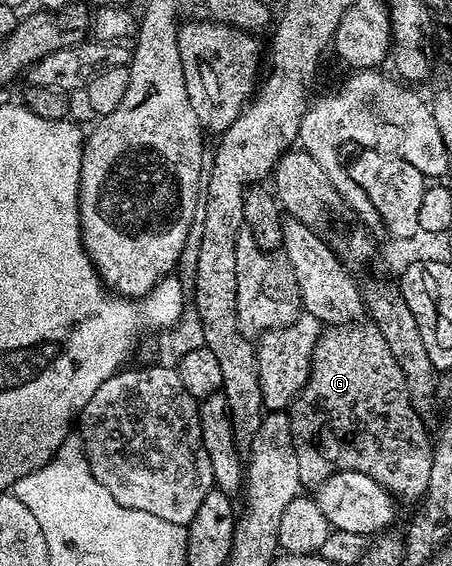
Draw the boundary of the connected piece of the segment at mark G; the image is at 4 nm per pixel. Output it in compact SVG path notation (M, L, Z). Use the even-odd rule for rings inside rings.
M355 324L345 325L338 328L328 329L320 333L319 343L315 346L315 351L311 357L311 375L307 377L305 388L296 396L295 401L289 407L289 417L291 420L291 431L293 432L293 444L297 452L297 472L299 481L304 487L318 487L320 482L325 481L329 476L333 476L342 470L349 472L365 472L365 476L373 476L377 484L381 484L396 499L419 498L422 499L429 488L429 468L433 468L433 438L427 430L428 423L420 418L419 413L413 408L409 388L405 384L405 372L401 372L401 364L397 362L397 356L389 350L389 344L386 343L385 336L381 334L378 326L374 324Z

